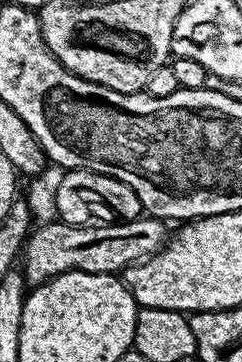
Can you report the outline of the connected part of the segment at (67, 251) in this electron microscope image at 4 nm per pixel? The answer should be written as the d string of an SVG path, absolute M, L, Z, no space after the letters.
M140 216L132 222L116 220L97 226L74 226L62 220L54 221L44 226L36 225L27 235L21 255L21 269L28 287L41 286L49 279L68 274L71 270L118 275L128 266L134 266L144 258L152 258L169 237L168 223L150 216Z

